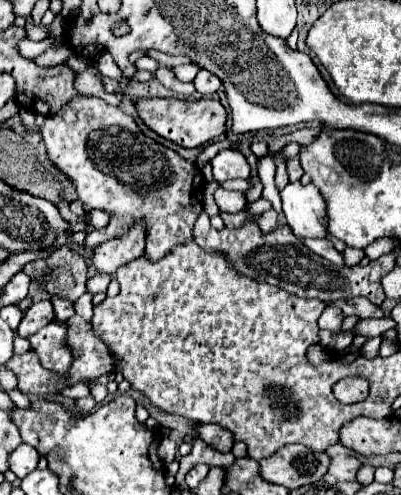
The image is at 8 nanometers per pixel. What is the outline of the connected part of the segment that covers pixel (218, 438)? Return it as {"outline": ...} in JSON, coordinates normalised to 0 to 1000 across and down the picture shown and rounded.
{"outline":[[[489,857],[484,877],[519,901],[539,905],[544,913],[574,913],[584,897],[584,885],[574,881],[574,873],[544,857]]]}

